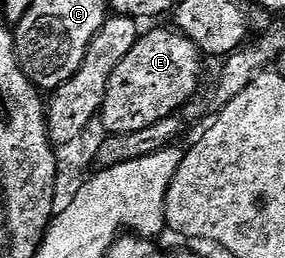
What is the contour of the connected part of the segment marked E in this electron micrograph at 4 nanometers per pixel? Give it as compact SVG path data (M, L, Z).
M177 29L150 30L118 64L108 80L100 109L100 123L109 134L140 132L161 118L177 114L195 94L202 78L204 55L198 45Z

